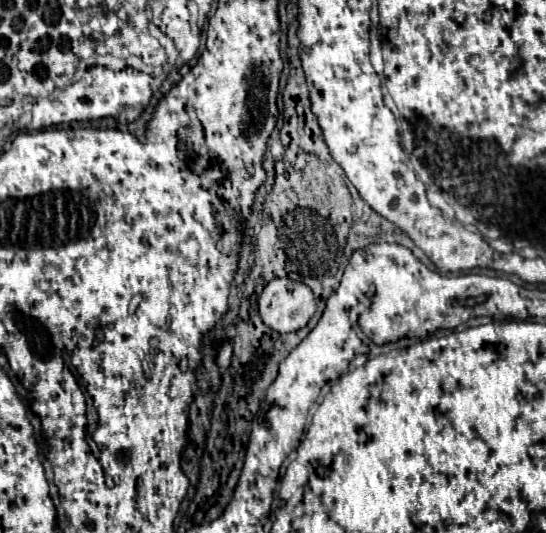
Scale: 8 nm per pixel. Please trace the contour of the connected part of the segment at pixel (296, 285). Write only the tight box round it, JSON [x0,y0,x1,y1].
[258,278,316,332]

